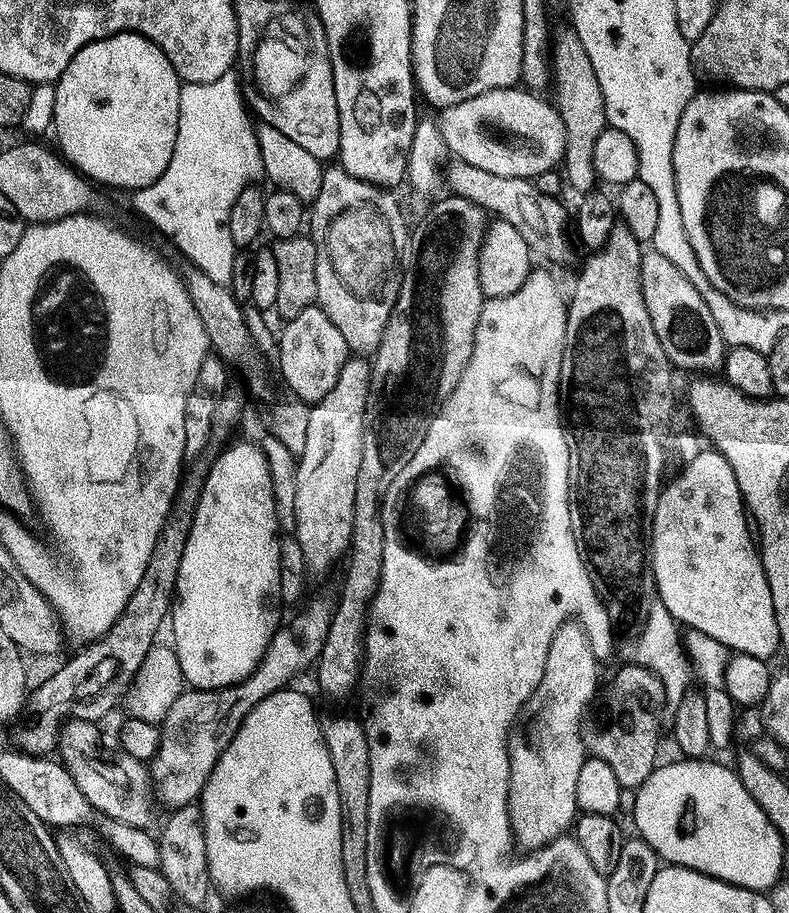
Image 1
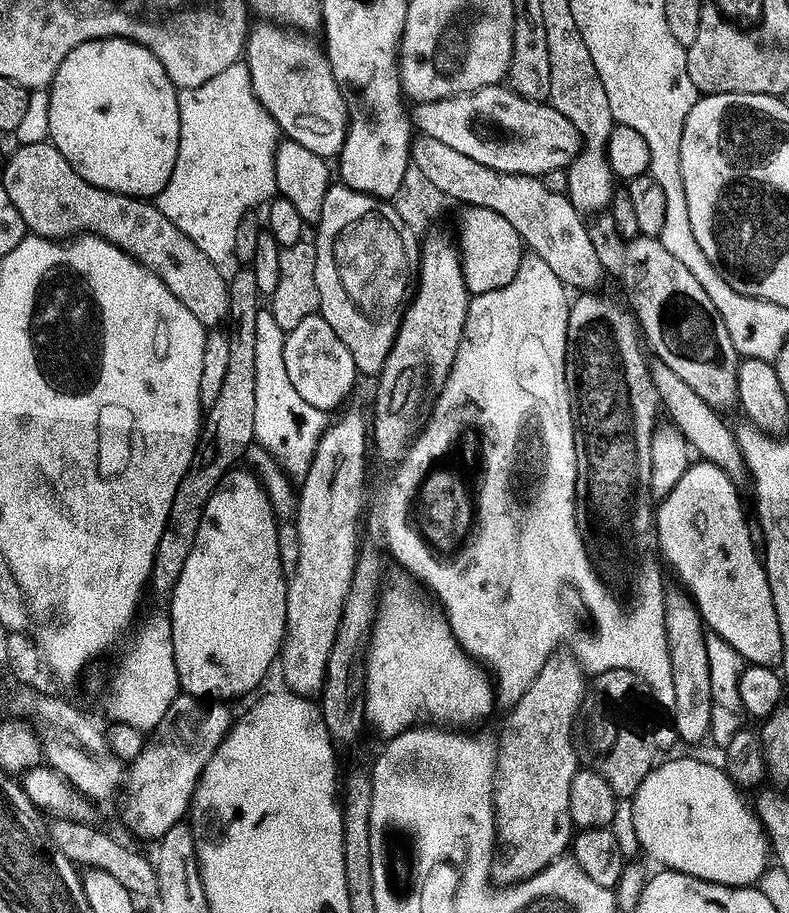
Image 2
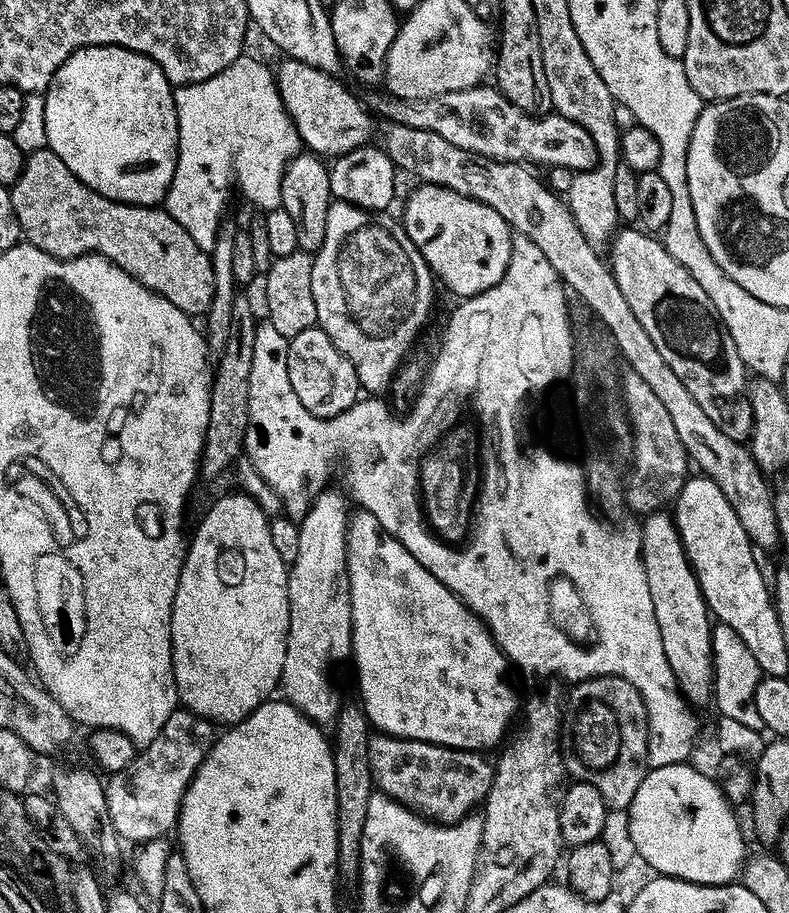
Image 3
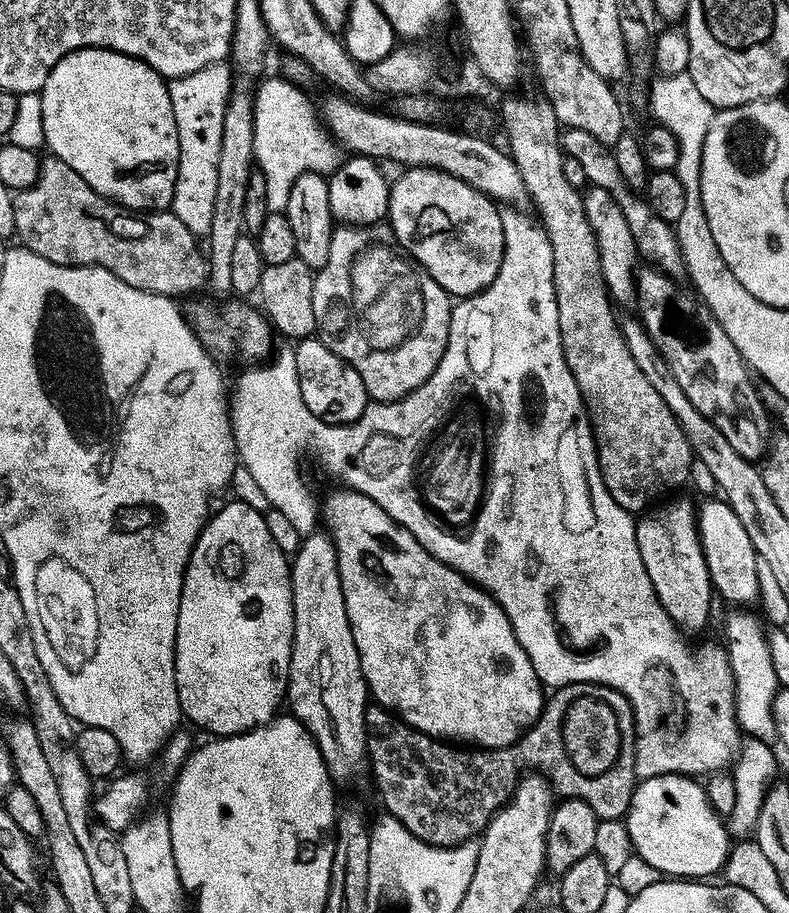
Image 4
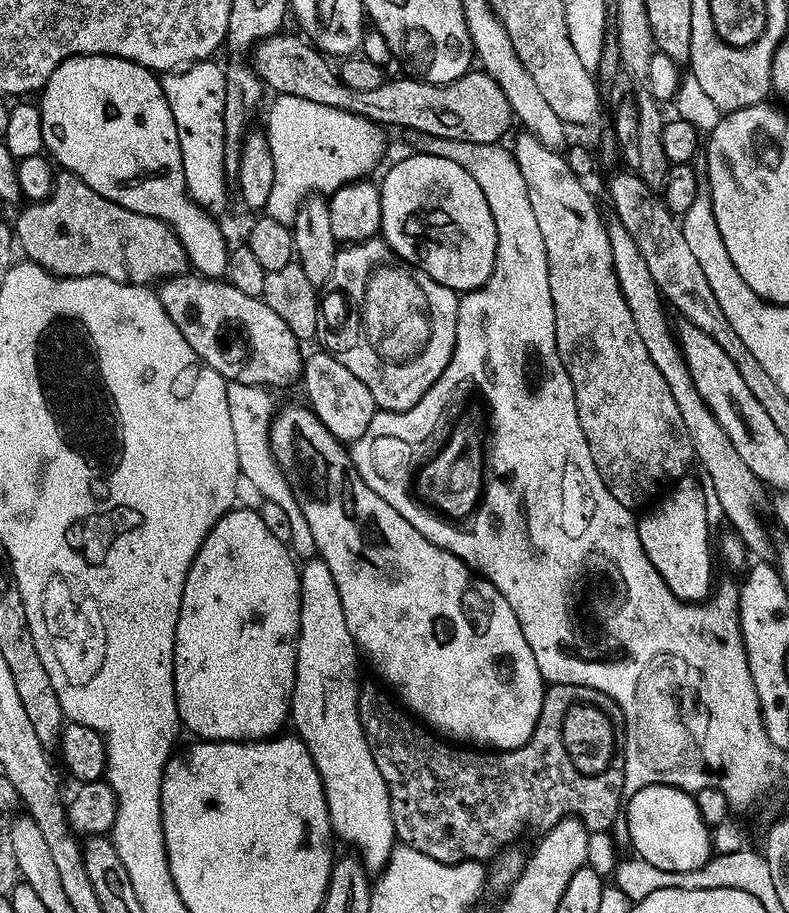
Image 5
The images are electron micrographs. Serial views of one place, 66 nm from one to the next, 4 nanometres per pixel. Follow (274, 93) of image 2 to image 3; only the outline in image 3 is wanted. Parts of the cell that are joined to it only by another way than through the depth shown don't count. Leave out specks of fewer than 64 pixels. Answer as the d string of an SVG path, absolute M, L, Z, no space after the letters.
M291 58L283 61L285 64L275 69L274 75L276 85L280 91L282 102L288 111L288 117L294 122L298 130L300 139L309 153L315 154L321 158L335 158L344 156L356 148L365 147L372 136L372 116L373 113L360 105L360 100L331 72L323 72L309 64L303 64L300 60Z

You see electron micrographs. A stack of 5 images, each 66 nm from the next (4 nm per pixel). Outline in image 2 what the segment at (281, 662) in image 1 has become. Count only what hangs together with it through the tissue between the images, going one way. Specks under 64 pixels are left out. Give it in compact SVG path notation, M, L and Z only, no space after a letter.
M187 694L177 695L172 701L126 774L122 816L134 835L144 840L159 840L171 826L183 821L202 770L234 723L229 708L222 702L202 703Z

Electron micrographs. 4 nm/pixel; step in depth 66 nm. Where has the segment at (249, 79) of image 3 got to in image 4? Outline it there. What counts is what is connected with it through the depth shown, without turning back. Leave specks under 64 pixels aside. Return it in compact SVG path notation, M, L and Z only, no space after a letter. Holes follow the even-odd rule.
M227 63L212 64L194 74L167 81L174 122L178 122L179 162L171 211L198 238L207 237L218 185L218 165L222 146L223 116L232 93L233 69ZM277 76L262 81L254 92L256 133L253 136L253 150L259 175L266 182L269 209L284 212L296 179L307 172L335 172L342 163L342 148L324 127L317 105L308 101L308 96L304 93L307 91L291 84L287 78Z

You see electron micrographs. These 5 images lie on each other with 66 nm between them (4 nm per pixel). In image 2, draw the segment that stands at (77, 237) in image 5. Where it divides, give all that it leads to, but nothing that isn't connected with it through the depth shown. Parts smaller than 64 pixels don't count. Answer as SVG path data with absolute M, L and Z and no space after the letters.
M44 138L13 150L12 157L4 164L2 183L10 201L14 202L15 209L22 214L27 231L31 235L59 241L81 234L101 236L106 242L130 254L143 268L148 268L156 275L166 286L166 290L170 290L170 294L174 294L174 298L178 298L178 302L182 302L182 306L186 306L186 310L190 310L190 314L198 318L204 329L219 329L228 320L228 280L225 274L223 276L220 273L223 272L221 265L206 258L206 254L202 254L202 250L198 250L198 246L194 246L194 242L190 242L190 238L186 238L186 234L182 234L178 226L174 226L170 218L166 218L166 214L162 214L156 208L155 203L144 198L102 190L86 182L86 178L82 178L82 174L78 174L74 166L70 166L70 162L62 158L59 150Z

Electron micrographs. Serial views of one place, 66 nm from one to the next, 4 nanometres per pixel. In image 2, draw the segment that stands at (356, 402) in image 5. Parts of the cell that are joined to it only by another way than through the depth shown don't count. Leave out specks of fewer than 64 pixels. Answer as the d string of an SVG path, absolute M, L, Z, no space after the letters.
M319 314L305 318L294 330L286 333L284 338L284 361L286 374L298 390L299 396L310 406L331 413L352 392L358 381L358 373L354 366L354 358L350 358L350 350L346 350L342 338L330 330L330 322Z

